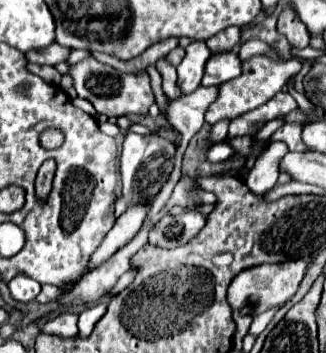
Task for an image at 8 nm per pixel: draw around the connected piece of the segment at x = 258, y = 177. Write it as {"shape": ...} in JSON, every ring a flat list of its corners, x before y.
{"shape":[[277,141,277,143,271,143,269,149,257,157,255,161,255,167,251,169,245,185,251,189,251,193,265,193,269,191,275,183,277,183,277,177,279,177,279,159,285,157,287,153,287,145]]}

